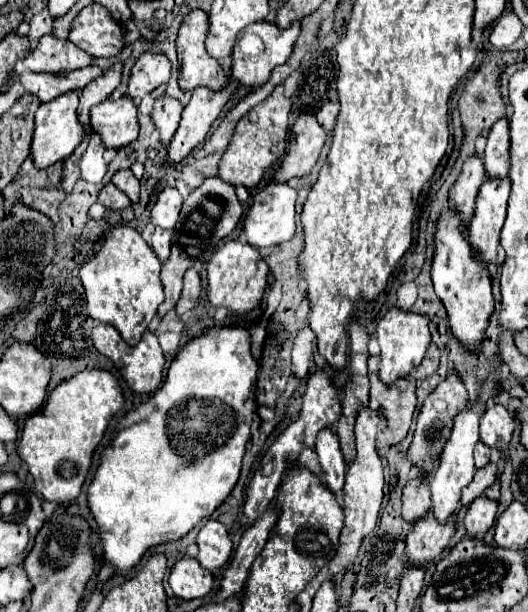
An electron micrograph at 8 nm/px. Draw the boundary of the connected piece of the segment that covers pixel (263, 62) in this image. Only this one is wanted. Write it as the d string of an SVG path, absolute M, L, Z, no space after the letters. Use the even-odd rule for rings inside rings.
M256 22L256 24L246 26L244 32L240 34L240 38L236 40L236 46L234 46L230 76L232 76L234 80L238 80L240 84L244 84L244 86L250 86L250 88L256 88L256 86L266 84L268 78L270 78L270 72L272 72L276 66L284 64L284 62L290 58L298 34L300 34L300 22L292 22L292 26L288 26L288 30L280 30L278 26L274 26L274 24L270 24L270 22ZM244 36L258 36L258 38L260 38L260 46L258 46L256 52L246 54L246 52L242 50Z

